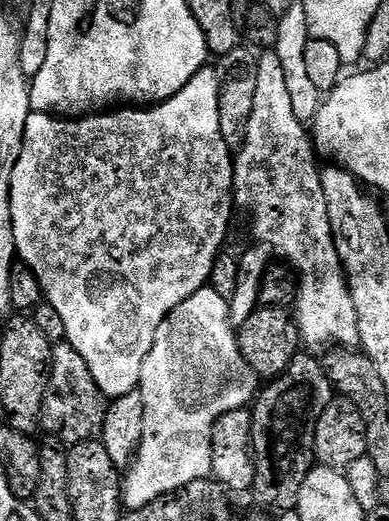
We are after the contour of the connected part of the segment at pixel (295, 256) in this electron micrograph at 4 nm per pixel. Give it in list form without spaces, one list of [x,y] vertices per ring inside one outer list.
[[[262,52],[257,58],[257,70],[255,107],[251,107],[245,141],[236,150],[233,159],[233,204],[238,210],[250,213],[249,225],[253,228],[254,242],[271,251],[274,258],[282,257],[301,276],[297,281],[297,289],[295,285],[297,310],[291,313],[300,344],[309,351],[360,346],[359,315],[355,315],[355,303],[349,294],[349,284],[345,281],[345,268],[341,265],[339,251],[335,251],[331,219],[327,215],[327,195],[323,191],[321,169],[317,165],[319,157],[310,130],[295,115],[295,107],[291,107],[287,75],[283,75],[283,65],[279,63],[277,53]]]

